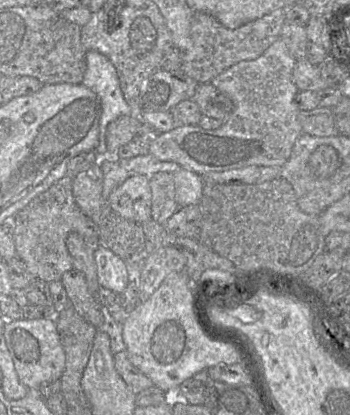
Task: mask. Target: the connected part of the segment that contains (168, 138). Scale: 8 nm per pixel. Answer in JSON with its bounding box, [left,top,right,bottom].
[149,38,302,175]

